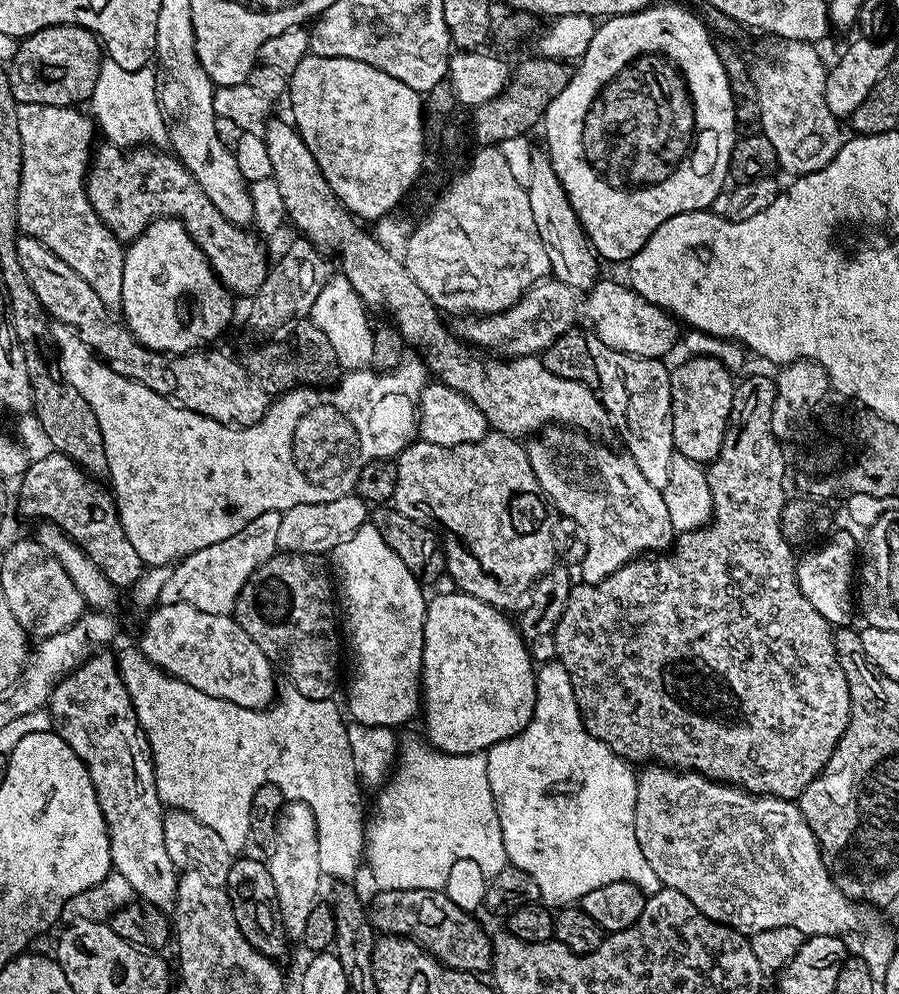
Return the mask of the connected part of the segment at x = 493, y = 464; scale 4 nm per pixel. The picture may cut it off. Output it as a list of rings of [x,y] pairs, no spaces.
[[[489,431],[478,442],[470,442],[462,446],[438,446],[425,440],[413,442],[395,457],[396,469],[398,470],[398,486],[394,486],[394,494],[391,503],[394,508],[400,511],[408,519],[424,524],[425,527],[435,530],[442,537],[445,562],[447,564],[447,575],[452,575],[452,580],[457,589],[490,606],[501,610],[508,610],[508,607],[519,605],[523,601],[527,591],[532,587],[533,582],[542,574],[546,574],[557,563],[556,551],[554,550],[554,512],[549,501],[544,495],[542,486],[534,474],[534,466],[530,466],[527,447],[515,436],[504,436],[501,432]]]

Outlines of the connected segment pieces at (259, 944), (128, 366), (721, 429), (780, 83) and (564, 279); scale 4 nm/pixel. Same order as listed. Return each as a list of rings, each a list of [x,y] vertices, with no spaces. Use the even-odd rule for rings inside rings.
[[[249,854],[233,859],[230,876],[224,888],[230,898],[230,910],[234,910],[234,922],[238,922],[238,930],[242,930],[242,938],[254,946],[266,958],[280,962],[288,952],[290,937],[282,922],[278,893],[270,876],[270,867]],[[241,859],[241,860],[240,860]]]
[[[23,234],[17,235],[14,243],[18,266],[22,266],[22,274],[26,274],[26,282],[30,282],[34,294],[38,294],[38,302],[42,302],[45,313],[55,323],[70,326],[70,330],[74,330],[74,334],[78,334],[78,338],[82,338],[82,342],[86,342],[86,346],[92,349],[104,363],[108,364],[110,370],[114,370],[114,374],[122,374],[134,382],[142,382],[142,386],[150,386],[150,390],[154,390],[154,394],[175,401],[181,408],[189,408],[192,412],[208,416],[214,422],[229,424],[231,428],[249,428],[258,423],[266,414],[270,403],[270,394],[248,373],[237,357],[235,360],[234,357],[227,356],[224,352],[208,352],[212,350],[169,354],[155,352],[142,346],[133,338],[132,331],[128,329],[127,324],[122,322],[121,317],[113,314],[104,305],[102,298],[98,298],[98,294],[94,294],[90,282],[86,282],[86,278],[82,278],[82,274],[70,270],[70,266],[66,266],[66,262],[62,262],[62,258],[58,258],[58,254],[54,254],[46,246],[42,246],[42,242],[38,242],[38,238],[30,238]]]
[[[692,356],[670,372],[670,402],[672,403],[672,446],[690,462],[707,466],[722,450],[728,421],[732,419],[732,400],[736,396],[733,373],[714,358]]]
[[[779,38],[767,42],[760,61],[751,65],[752,81],[762,106],[760,132],[770,138],[776,163],[783,171],[785,168],[797,177],[822,170],[838,154],[846,139],[845,133],[840,133],[841,121],[826,106],[826,63],[816,44]]]
[[[533,151],[530,158],[530,182],[526,187],[530,198],[530,210],[534,210],[534,223],[538,226],[538,234],[542,234],[542,246],[546,246],[546,254],[550,254],[551,275],[558,282],[576,289],[581,294],[587,292],[601,279],[602,264],[592,251],[580,219],[570,206],[566,190],[562,190],[562,184],[554,174],[547,151]]]

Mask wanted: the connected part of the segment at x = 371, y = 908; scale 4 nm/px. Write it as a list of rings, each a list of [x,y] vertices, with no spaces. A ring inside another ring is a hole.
[[[442,890],[377,891],[367,905],[368,919],[377,933],[386,936],[408,936],[440,961],[446,968],[459,972],[484,974],[492,966],[492,936],[476,921],[471,912],[464,912]]]

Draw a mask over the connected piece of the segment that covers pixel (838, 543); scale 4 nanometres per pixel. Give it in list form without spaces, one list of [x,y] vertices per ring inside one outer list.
[[[839,530],[833,531],[823,543],[799,557],[796,566],[798,586],[806,602],[810,602],[810,606],[814,606],[814,610],[818,610],[818,614],[822,614],[822,618],[826,618],[833,626],[848,626],[853,623],[854,565],[857,560],[855,538],[850,533]]]

